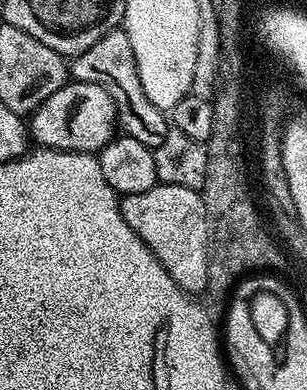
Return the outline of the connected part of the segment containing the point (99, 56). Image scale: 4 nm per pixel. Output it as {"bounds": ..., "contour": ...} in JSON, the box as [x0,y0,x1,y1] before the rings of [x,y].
{"bounds":[68,30,168,150],"contour":[[[115,30],[104,34],[100,42],[88,46],[88,50],[73,57],[68,72],[75,81],[95,84],[108,90],[114,108],[118,111],[117,123],[125,135],[136,138],[136,142],[148,146],[151,150],[158,148],[160,142],[164,142],[168,131],[167,113],[148,102],[144,86],[140,86],[140,74],[136,70],[136,58],[132,54],[132,42],[128,42],[126,31]]]}

